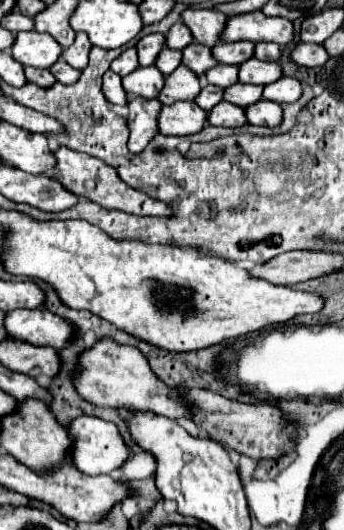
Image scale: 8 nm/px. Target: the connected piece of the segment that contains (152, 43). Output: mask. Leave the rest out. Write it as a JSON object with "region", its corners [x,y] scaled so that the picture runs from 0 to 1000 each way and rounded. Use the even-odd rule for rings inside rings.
{"region":[[[433,64],[404,75],[398,98],[404,98],[404,121],[410,125],[445,125],[462,98],[480,87],[480,68],[474,64]]]}

